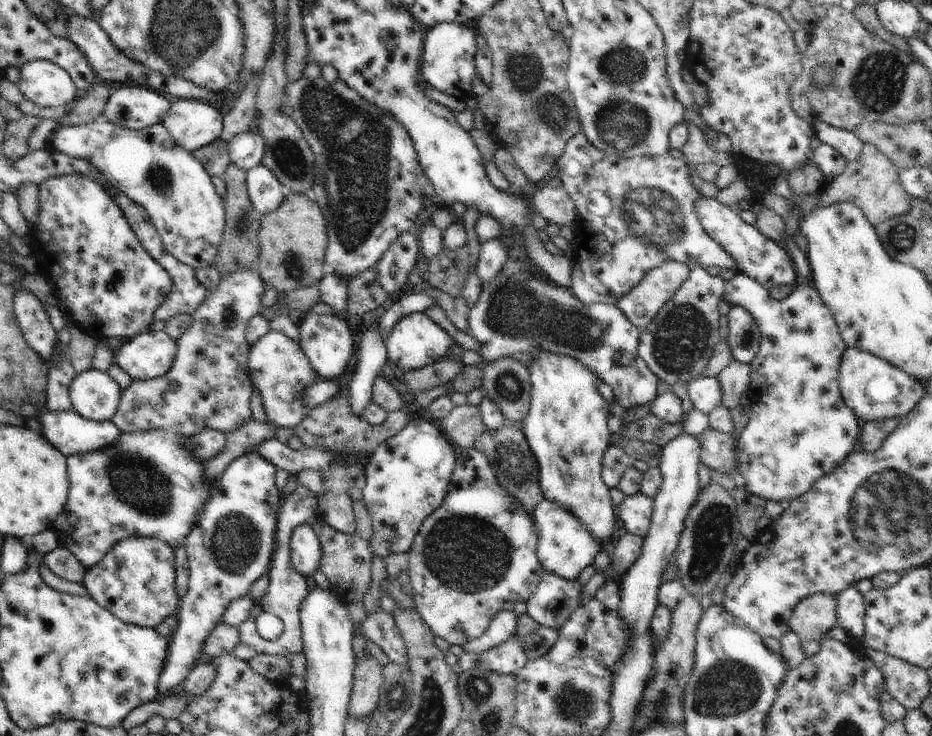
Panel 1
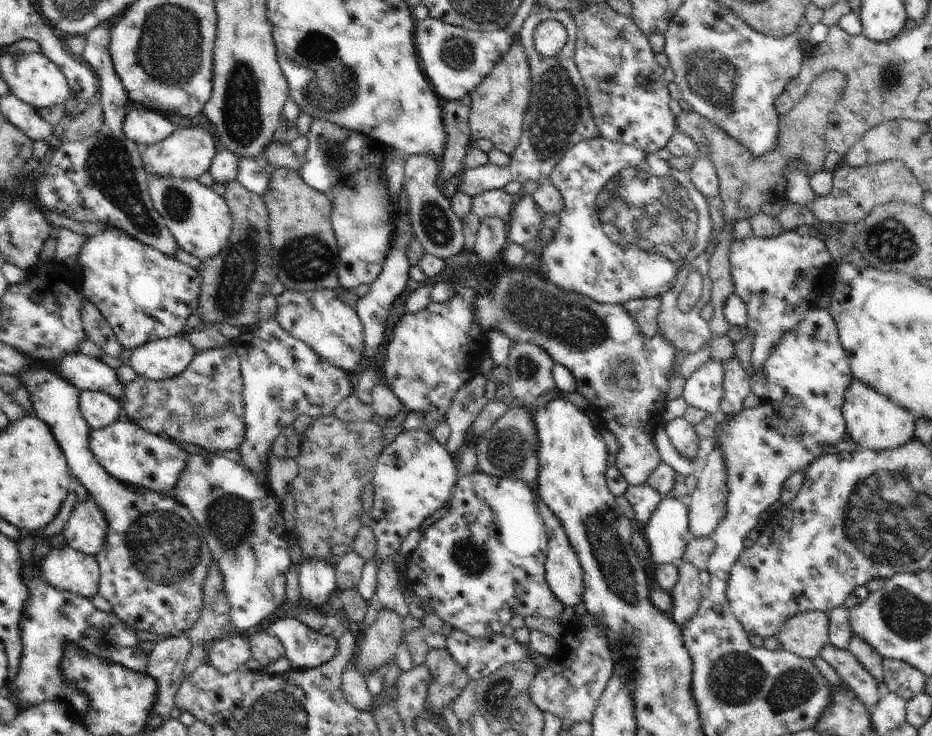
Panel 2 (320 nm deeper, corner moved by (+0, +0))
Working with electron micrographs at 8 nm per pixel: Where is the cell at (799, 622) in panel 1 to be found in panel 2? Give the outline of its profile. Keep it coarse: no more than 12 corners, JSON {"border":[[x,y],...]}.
{"border":[[829,613],[796,614],[776,638],[807,660],[829,644]]}

